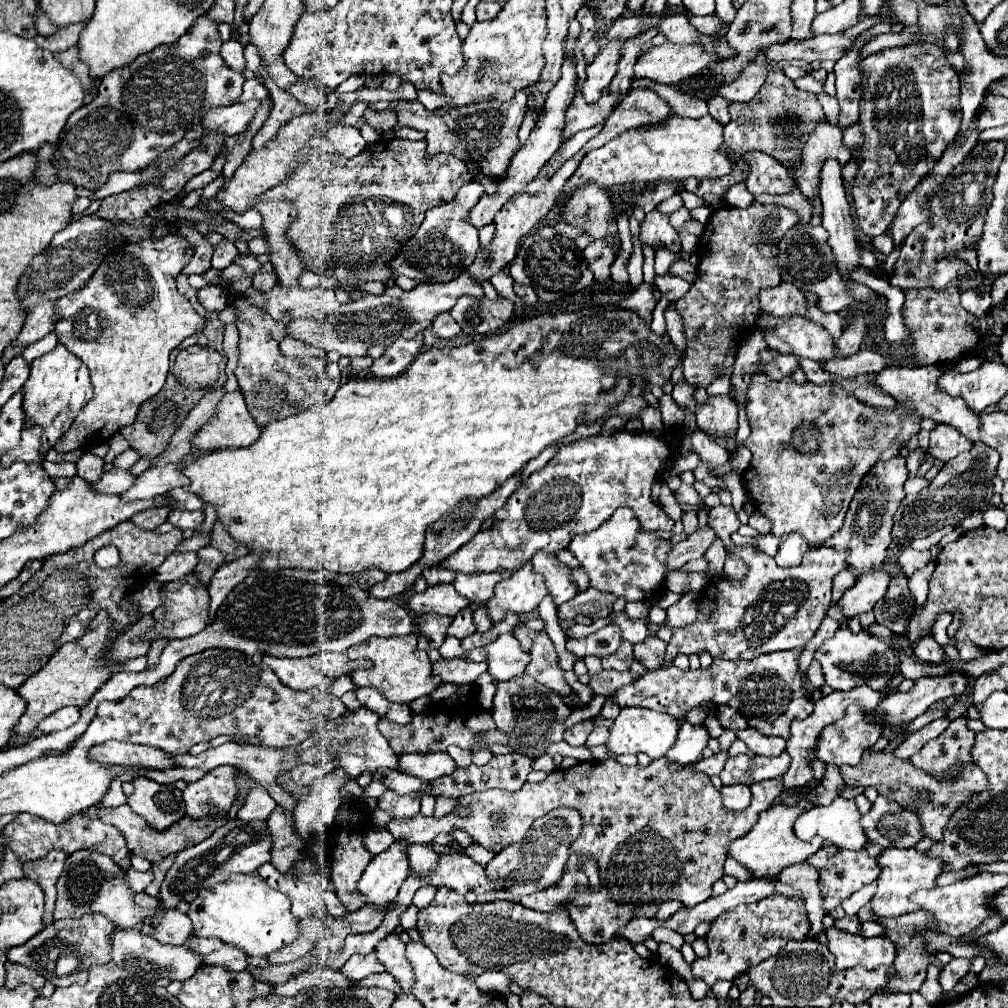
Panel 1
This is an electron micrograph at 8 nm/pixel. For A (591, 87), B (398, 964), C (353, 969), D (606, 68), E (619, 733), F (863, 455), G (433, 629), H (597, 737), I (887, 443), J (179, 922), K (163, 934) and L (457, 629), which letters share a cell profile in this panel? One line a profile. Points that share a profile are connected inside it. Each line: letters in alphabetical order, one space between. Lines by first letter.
A D
B
C
E
F I
G
H
J K
L

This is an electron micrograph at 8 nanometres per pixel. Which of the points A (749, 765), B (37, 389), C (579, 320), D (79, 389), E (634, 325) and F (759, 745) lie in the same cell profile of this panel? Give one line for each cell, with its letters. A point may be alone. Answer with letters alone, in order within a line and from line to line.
A
B D
C E
F

